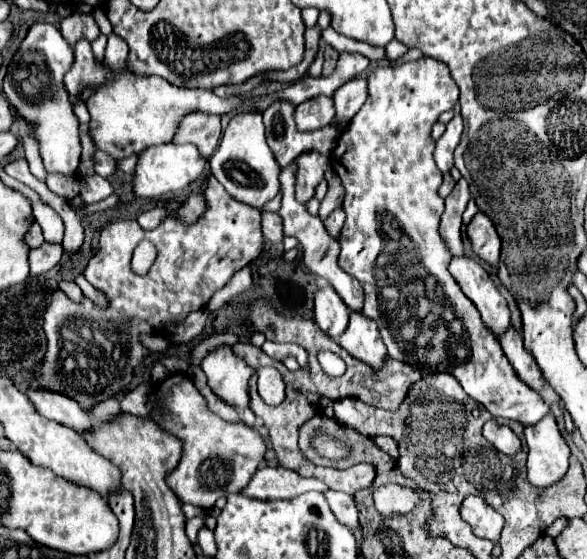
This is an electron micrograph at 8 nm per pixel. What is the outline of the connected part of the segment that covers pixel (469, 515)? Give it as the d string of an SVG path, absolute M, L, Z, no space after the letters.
M468 495L464 505L460 507L460 517L472 527L476 537L484 537L496 543L500 529L504 525L504 519L500 513L496 513L484 499L478 495Z

